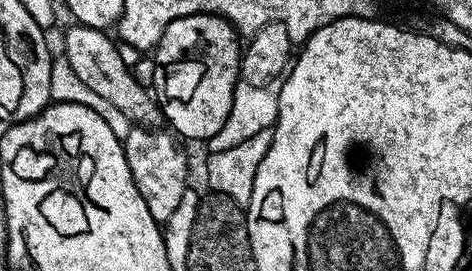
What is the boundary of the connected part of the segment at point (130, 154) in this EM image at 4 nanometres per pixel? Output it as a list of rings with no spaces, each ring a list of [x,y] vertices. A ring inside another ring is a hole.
[[[134,125],[123,139],[127,168],[131,168],[131,180],[135,180],[139,196],[143,196],[151,216],[159,224],[166,223],[174,215],[185,188],[191,182],[189,162],[184,152],[177,147],[178,139],[172,133],[164,134],[163,131],[161,128]]]

